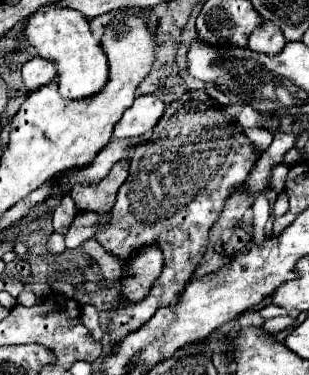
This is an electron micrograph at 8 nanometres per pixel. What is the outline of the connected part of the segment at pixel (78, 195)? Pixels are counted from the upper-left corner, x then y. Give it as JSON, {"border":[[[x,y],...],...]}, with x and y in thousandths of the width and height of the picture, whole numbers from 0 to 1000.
{"border":[[[398,421],[366,443],[353,469],[333,475],[320,491],[243,496],[243,507],[230,512],[230,528],[243,533],[256,560],[262,565],[314,565],[314,571],[353,565],[359,544],[372,544],[385,496],[411,475],[411,443],[417,443],[417,427]]]}

